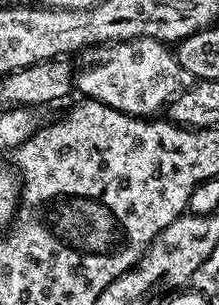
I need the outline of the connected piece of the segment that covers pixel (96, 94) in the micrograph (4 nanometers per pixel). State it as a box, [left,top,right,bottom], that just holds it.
[76,39,192,117]

